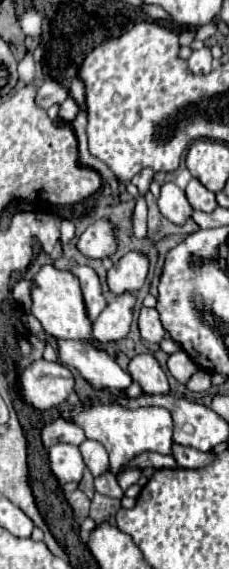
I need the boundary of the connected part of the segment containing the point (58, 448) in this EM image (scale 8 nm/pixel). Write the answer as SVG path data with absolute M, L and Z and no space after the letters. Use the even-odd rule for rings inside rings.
M59 443L49 449L49 465L61 485L71 481L73 483L81 481L85 471L85 463L79 453L79 447L67 445L67 443Z

